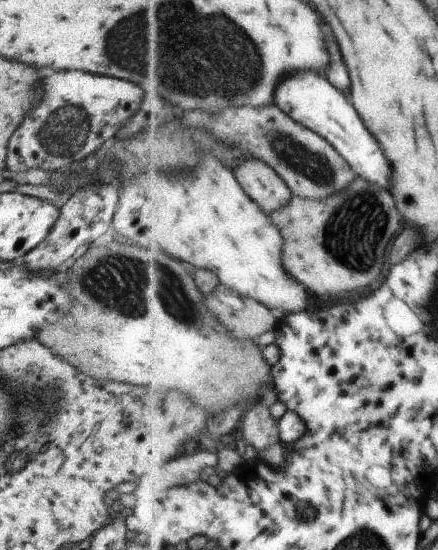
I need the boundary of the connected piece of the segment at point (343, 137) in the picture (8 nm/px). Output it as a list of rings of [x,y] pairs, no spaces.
[[[295,72],[281,80],[279,90],[275,92],[275,102],[279,104],[279,108],[283,108],[283,112],[291,112],[295,120],[307,124],[307,128],[327,136],[327,140],[331,140],[331,144],[335,144],[335,148],[339,148],[339,152],[343,152],[343,156],[351,160],[351,166],[359,176],[379,186],[389,186],[391,164],[385,158],[385,152],[381,150],[379,142],[371,136],[371,132],[365,128],[361,116],[357,114],[349,98],[341,90],[337,90],[327,78],[315,72]]]

